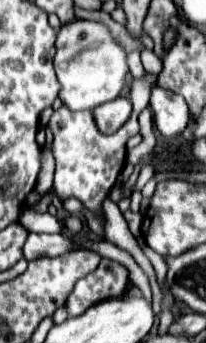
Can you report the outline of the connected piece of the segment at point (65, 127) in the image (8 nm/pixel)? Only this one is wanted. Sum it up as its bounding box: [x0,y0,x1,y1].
[50,73,157,213]

